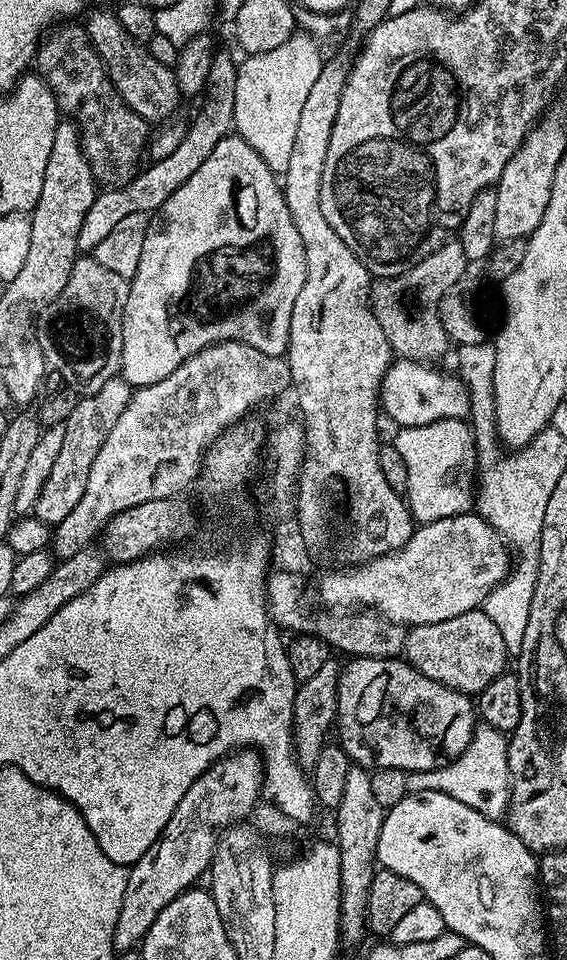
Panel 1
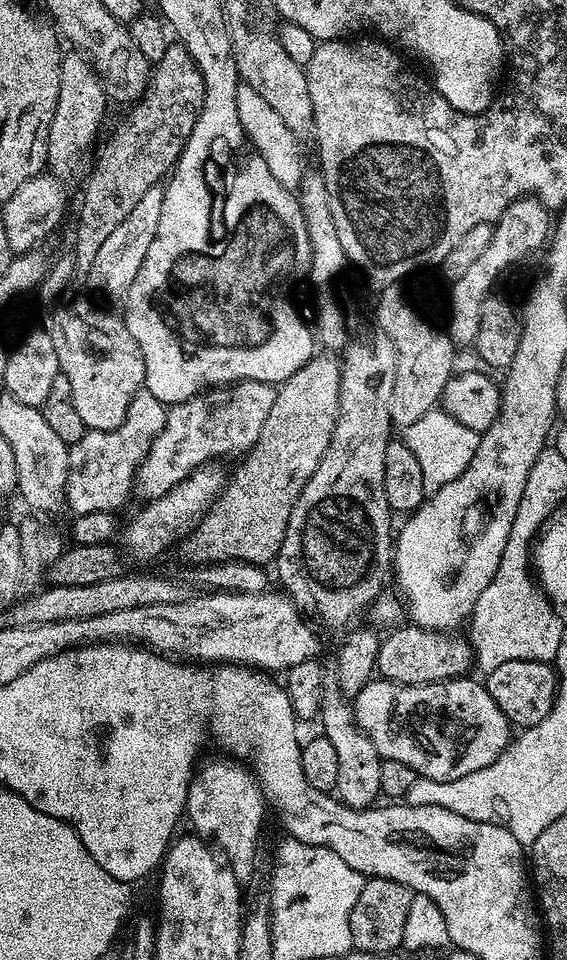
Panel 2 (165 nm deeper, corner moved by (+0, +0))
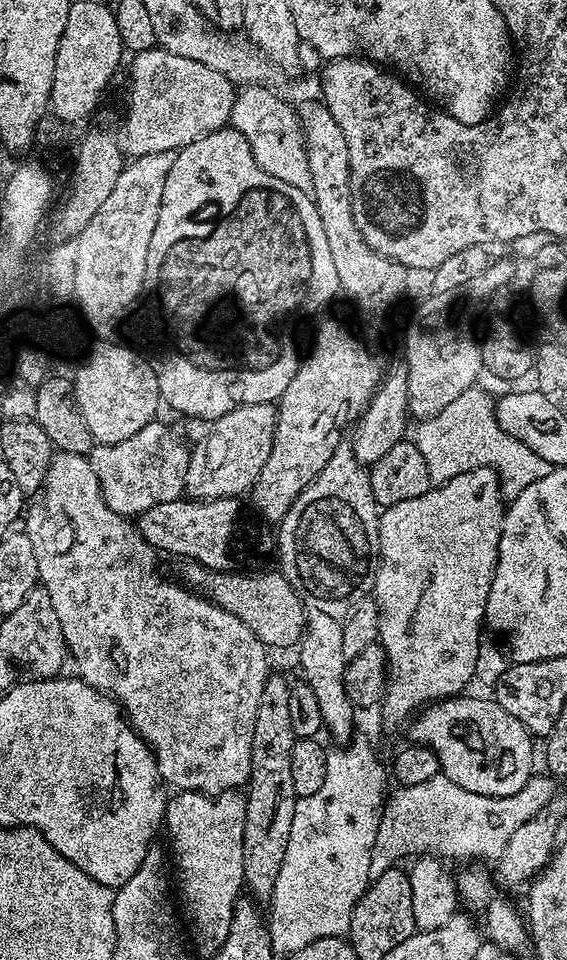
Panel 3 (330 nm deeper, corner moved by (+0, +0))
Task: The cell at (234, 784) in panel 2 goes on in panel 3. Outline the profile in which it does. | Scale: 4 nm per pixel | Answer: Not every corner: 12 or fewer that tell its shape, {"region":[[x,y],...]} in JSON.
{"region":[[57,451],[31,533],[165,785],[245,787],[269,649]]}

